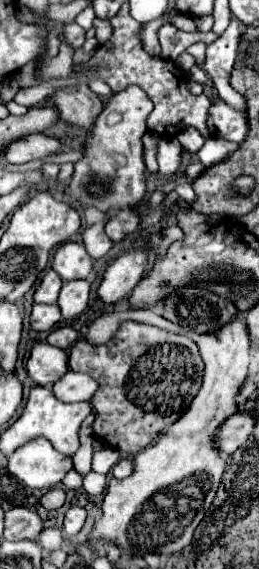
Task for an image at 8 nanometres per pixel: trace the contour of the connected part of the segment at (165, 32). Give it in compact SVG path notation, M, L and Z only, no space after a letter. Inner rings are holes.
M164 24L158 30L158 40L162 46L162 56L168 60L176 60L188 46L196 44L196 42L204 42L210 44L212 40L216 40L218 36L214 32L202 34L202 32L182 32L172 24Z

